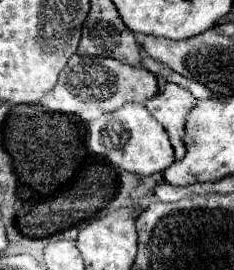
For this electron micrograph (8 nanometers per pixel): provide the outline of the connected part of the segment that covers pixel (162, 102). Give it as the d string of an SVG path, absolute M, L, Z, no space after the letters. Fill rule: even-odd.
M168 83L160 95L154 95L146 103L146 109L166 127L177 160L182 159L184 155L184 145L182 145L184 117L186 111L192 109L192 105L194 105L192 93L176 83Z

